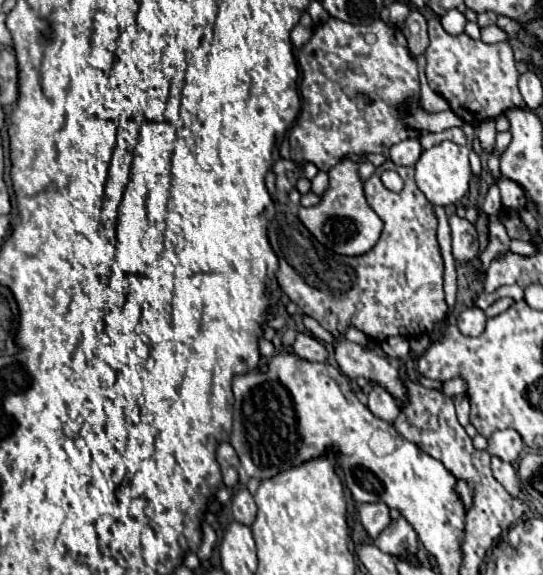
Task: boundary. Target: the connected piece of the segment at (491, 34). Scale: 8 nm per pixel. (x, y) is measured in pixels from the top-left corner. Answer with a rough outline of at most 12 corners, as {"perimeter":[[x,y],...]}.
{"perimeter":[[496,24],[481,29],[481,40],[492,44],[507,40]]}

